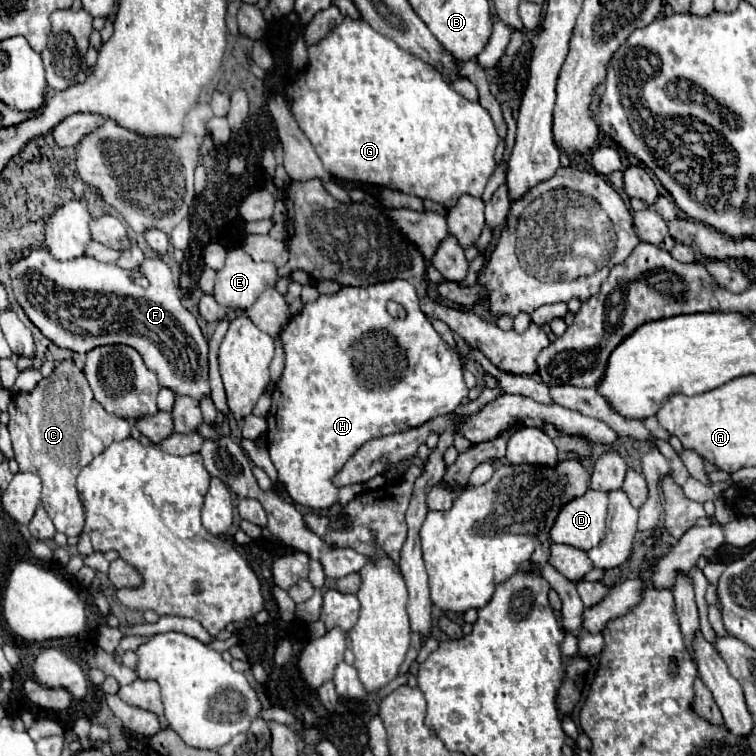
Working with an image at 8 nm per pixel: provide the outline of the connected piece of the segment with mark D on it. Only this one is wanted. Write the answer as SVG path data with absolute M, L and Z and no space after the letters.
M588 488L586 494L570 500L550 530L550 540L580 550L590 550L604 536L608 494Z

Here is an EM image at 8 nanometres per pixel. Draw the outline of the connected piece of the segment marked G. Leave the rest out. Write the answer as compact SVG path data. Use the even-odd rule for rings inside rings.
M344 18L344 22L338 24L324 40L320 40L314 46L310 46L308 48L308 58L310 58L308 68L288 82L288 86L286 86L286 100L290 104L290 110L292 110L298 126L300 126L300 130L306 134L306 138L316 148L320 160L324 162L324 168L328 172L332 172L338 180L386 186L386 188L392 188L392 190L398 190L398 192L404 192L404 194L412 194L412 196L418 196L418 198L434 200L434 202L442 204L448 210L458 202L458 196L462 196L462 194L482 196L484 186L486 186L490 174L496 168L494 152L496 152L496 146L498 146L498 140L500 140L498 132L496 132L496 126L494 126L494 122L492 122L492 118L490 118L486 108L482 108L478 102L470 102L470 100L462 98L444 80L444 76L436 68L428 66L424 60L416 58L414 54L408 54L406 50L398 48L396 42L392 42L390 38L384 38L368 22L364 22L364 20L350 20L350 18Z

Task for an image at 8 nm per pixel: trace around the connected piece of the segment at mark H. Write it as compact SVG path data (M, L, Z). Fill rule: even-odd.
M392 280L392 282L382 282L382 284L374 284L374 286L366 286L366 288L352 288L352 286L344 286L338 294L334 296L320 296L316 302L310 302L304 306L302 314L292 318L286 328L284 334L280 334L284 338L284 352L286 352L286 366L284 372L276 384L276 390L272 392L272 410L268 414L268 432L266 432L266 440L268 440L268 452L270 458L278 470L278 478L284 482L286 492L290 494L290 498L302 506L310 506L312 510L328 510L334 502L336 502L336 494L338 488L330 482L332 476L346 464L346 460L368 440L378 438L378 436L388 436L390 432L402 432L408 428L418 428L420 424L428 422L430 418L436 416L444 416L450 414L452 410L456 410L456 406L460 406L460 402L468 396L468 388L464 384L464 370L462 370L462 362L456 350L452 350L440 336L438 332L432 328L428 316L420 310L418 306L418 298L416 298L416 290L410 282L406 280ZM394 300L398 304L402 304L406 308L406 318L392 318L386 312L386 304Z

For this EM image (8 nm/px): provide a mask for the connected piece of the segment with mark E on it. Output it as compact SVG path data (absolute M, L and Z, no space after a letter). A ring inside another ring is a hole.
M242 248L230 250L226 266L216 276L214 298L218 304L246 310L268 288L276 286L278 270L272 262L254 262Z

